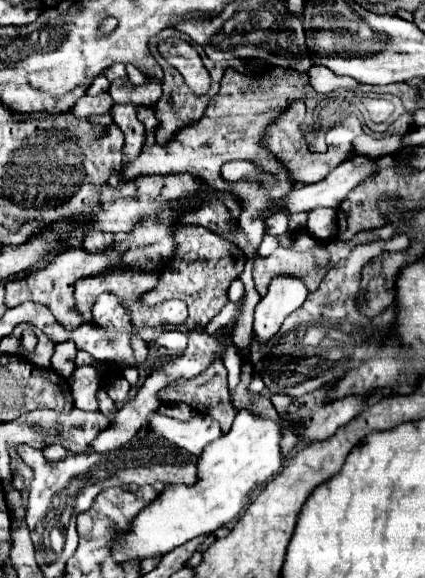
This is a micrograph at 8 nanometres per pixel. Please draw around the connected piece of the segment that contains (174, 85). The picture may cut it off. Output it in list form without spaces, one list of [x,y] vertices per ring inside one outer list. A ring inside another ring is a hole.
[[[157,34],[151,40],[151,54],[157,58],[157,62],[161,64],[163,72],[165,72],[163,96],[155,104],[157,118],[161,120],[161,124],[157,128],[157,142],[167,142],[171,138],[171,134],[175,134],[175,130],[181,128],[185,122],[201,118],[201,110],[205,110],[211,96],[209,94],[199,96],[199,98],[191,96],[191,90],[185,84],[183,76],[177,74],[177,70],[173,66],[169,66],[163,56],[159,56],[159,52],[157,52],[159,40],[161,40],[161,34]],[[193,98],[195,98],[195,102],[191,102]]]

